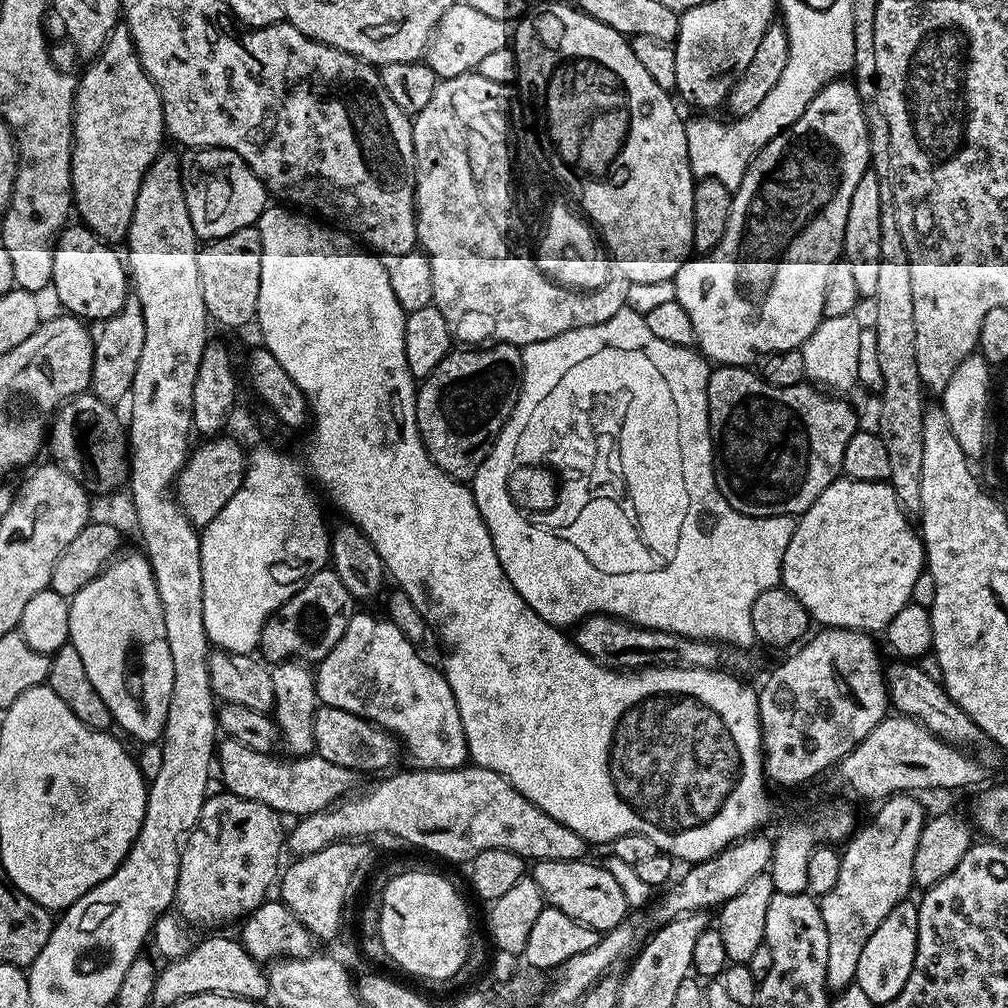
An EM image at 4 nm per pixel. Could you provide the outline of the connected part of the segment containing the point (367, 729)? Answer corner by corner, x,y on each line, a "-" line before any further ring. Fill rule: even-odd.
334,706
317,707
314,718
314,742
316,743
315,755
326,758
326,762
334,762
334,766
346,766
353,774
360,772
380,772
388,768
398,756
398,741
396,737
361,716
350,714

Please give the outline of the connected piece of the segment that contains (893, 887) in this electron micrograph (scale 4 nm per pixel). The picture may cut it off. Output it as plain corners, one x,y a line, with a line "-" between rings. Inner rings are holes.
893,794
879,805
880,808
873,814
872,820
859,825
851,833
845,847
840,853
842,858
842,870
838,873
838,883
830,894
819,897
818,903
822,922
826,922
826,934
830,938
830,958
826,958
826,978
829,989
843,990
849,988
856,979
858,970
858,957
862,955
862,949
878,926
882,926
882,918
898,906
900,900
909,899
910,891
914,888
914,856
918,849
919,836
925,826
926,814
919,804
917,797
912,794

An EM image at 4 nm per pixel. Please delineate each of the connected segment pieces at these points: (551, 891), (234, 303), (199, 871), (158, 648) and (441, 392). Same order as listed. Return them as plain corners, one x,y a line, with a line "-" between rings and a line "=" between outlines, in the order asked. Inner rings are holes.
538,860
531,865
530,875
534,882
538,882
538,890
542,890
547,907
562,910
562,914
574,918
574,922
582,922
603,934
625,923
630,909
626,894
622,894
622,886
618,886
610,870
606,870
603,863
591,864
590,860
=
259,227
234,230
234,234
226,238
205,243
198,251
198,282
202,282
202,302
206,302
206,310
215,323
217,320
224,328
251,325
256,319
258,286
262,282
262,238
=
220,790
217,796
212,794
205,799
198,822
188,833
180,853
174,908
185,925
197,924
200,928
208,928
204,930
212,930
215,924
228,924
231,920
239,921
247,917
249,912
269,899
271,892
268,891
271,888
273,891
282,868
280,851
283,853
286,848
286,824
284,828
283,822
281,813
270,806
236,796
227,790
=
140,550
126,552
113,558
94,579
86,582
86,586
82,586
82,590
78,590
70,597
68,605
70,610
70,634
68,638
74,646
74,650
78,650
78,655
82,658
82,666
86,666
86,675
90,677
94,690
98,690
98,698
102,698
102,702
106,702
113,721
117,725
120,723
121,730
129,732
136,740
153,740
153,742
156,742
164,735
166,718
170,710
170,694
174,690
174,658
170,658
170,642
166,642
166,622
162,622
162,602
158,598
158,586
154,582
154,574
148,557
=
489,343
487,346
468,346
459,352
449,352
428,376
419,381
416,393
416,425
425,450
446,474
461,482
471,481
482,466
497,434
504,429
520,397
520,383
524,377
524,354
515,344

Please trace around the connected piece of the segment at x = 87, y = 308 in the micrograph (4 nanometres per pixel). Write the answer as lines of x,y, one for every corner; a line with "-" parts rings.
72,222
60,229
52,246
51,291
56,291
56,300
70,316
79,316
85,322
103,322
116,316
130,299
130,277
125,261
115,252
111,243
84,227

